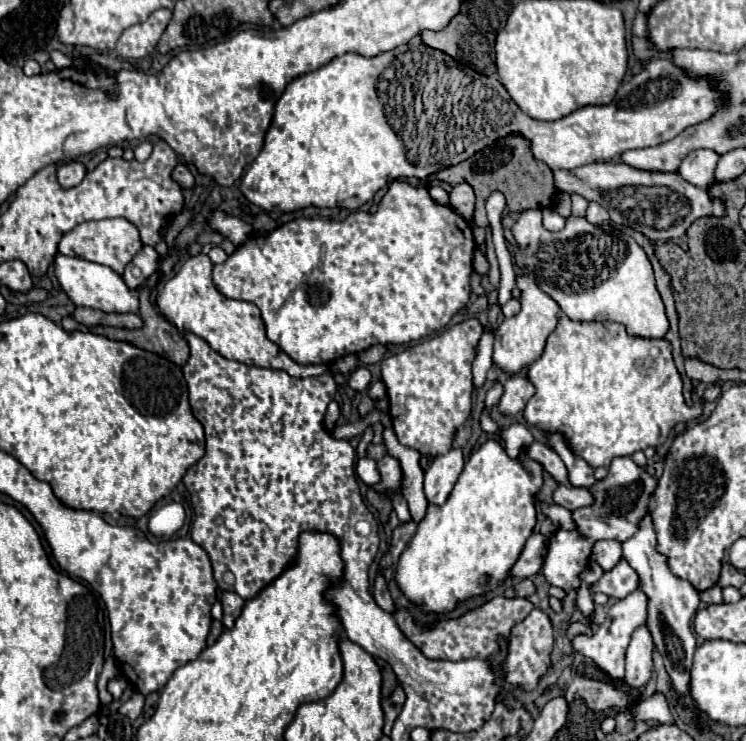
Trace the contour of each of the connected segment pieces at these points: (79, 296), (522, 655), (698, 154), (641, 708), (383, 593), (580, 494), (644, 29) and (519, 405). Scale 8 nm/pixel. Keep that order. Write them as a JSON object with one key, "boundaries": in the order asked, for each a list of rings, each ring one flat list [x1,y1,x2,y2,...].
{"boundaries":[[[56,254,54,256,54,276,58,278,62,290,68,294,68,298,76,304,76,306,88,306,94,310,102,310,102,312,138,312,138,292,136,290,128,290,122,276,118,276,114,270,110,270,108,266,78,258,78,256,64,256,64,254]],[[534,608,520,624,512,628,508,658,506,658,506,678,512,684,520,684,524,690,534,690,538,678,548,670,550,664,550,646,553,646,553,629,549,618,538,608]],[[694,150,682,160,678,172,686,182,698,188,708,188,714,184,714,170,718,160,720,156,714,150]],[[654,694,650,696,648,700,640,702,634,710,634,718,636,720,646,720,646,718,652,718,652,720,658,720,658,722,666,722,666,724,672,724,674,718,668,710,668,702,662,694]],[[382,574,376,578,376,582,374,582,374,592,372,592,372,594,374,594,376,604,378,604,384,612,392,614,392,612,396,610,392,598,390,598,390,592,388,592,388,588,386,588,386,582,384,582,384,576,382,576]],[[558,486,558,490,554,492,554,502,564,506,566,510,574,512,578,508,584,506,592,506,594,504,594,496,588,488,566,488,566,486]],[[638,12,634,18,634,36,648,36,648,16,644,12]],[[512,374,508,378,508,382,504,384,504,394,500,398,500,412,502,414,516,414,520,412,526,402,534,396,536,388,534,384,528,380,528,376,520,376,520,374]]]}

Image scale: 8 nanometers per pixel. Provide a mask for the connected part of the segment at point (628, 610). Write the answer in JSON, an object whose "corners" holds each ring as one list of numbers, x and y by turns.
{"corners":[[638,586,634,592,630,592,626,598,618,600,616,604,610,606,608,610,608,616,606,616,606,622,592,634,592,636,586,636,586,634,578,634,570,646,572,646,572,652,580,652,588,658,592,658,608,676,612,678,618,678,622,680,624,678,624,654,626,654,626,648,628,648,628,642,630,642,630,636,632,632,646,622,646,616,648,616,648,600,646,600,646,594,642,592,642,588]]}

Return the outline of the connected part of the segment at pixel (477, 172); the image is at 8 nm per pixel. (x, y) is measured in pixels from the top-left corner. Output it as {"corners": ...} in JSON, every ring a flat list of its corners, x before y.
{"corners":[[508,134,500,140,496,140,492,146,486,146,484,150,476,152,472,158,444,168,438,174,430,176,428,180,446,180,452,186,460,182,468,182,474,188,476,194,476,208,474,208,474,226,486,228,488,226,488,216,486,216,486,198,492,190,500,190,506,196,510,212,524,212,524,210,548,210,554,208,556,204,556,186,554,186,554,176,552,170,534,158,530,142,522,134]]}

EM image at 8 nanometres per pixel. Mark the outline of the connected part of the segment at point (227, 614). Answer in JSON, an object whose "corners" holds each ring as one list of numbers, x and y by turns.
{"corners":[[222,592,220,602,222,602,222,610,224,610,222,624,226,628,232,628,234,626,234,620,238,618,238,614,240,614,240,610,244,606,244,600,236,592]]}

